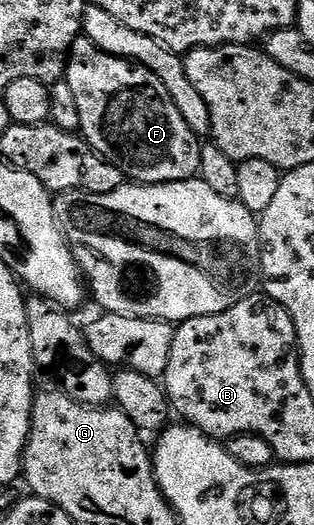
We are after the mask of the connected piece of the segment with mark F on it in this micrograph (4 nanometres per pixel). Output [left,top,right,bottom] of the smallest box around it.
[64,36,203,184]

